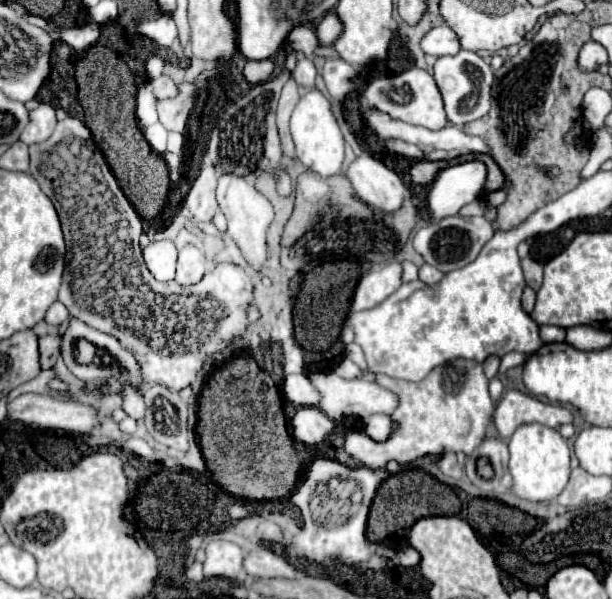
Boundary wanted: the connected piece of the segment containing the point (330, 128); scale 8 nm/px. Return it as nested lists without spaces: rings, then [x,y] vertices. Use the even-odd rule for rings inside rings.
[[[308,91],[296,105],[292,119],[290,119],[290,133],[296,145],[296,157],[302,161],[302,165],[310,171],[316,171],[322,177],[338,175],[344,163],[344,137],[342,131],[334,119],[330,101],[318,91]]]

